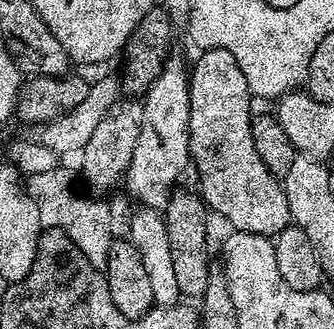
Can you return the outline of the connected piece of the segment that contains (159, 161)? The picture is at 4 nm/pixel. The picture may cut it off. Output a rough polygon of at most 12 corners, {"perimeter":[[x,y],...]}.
{"perimeter":[[171,54],[141,97],[124,188],[165,209],[191,167],[190,74]]}

